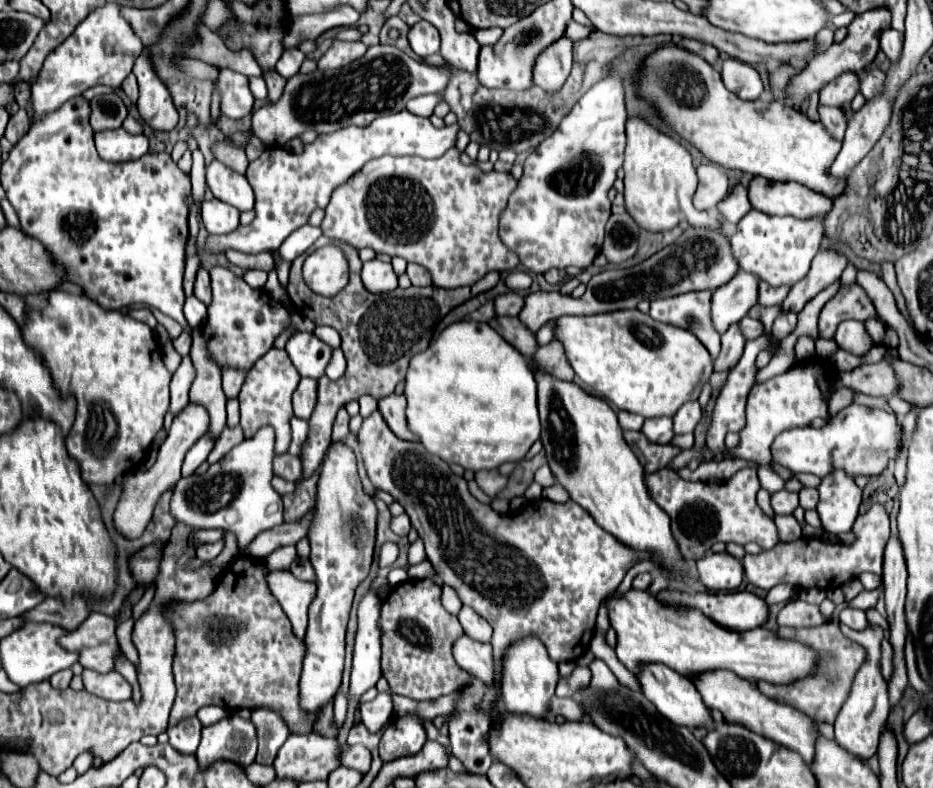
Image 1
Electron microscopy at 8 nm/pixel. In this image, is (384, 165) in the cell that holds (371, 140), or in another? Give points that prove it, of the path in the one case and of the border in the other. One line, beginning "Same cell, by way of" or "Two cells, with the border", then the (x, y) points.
Two cells, with the border (336, 190), (359, 172), (369, 160), (377, 159), (379, 156), (420, 156), (426, 159), (438, 157)

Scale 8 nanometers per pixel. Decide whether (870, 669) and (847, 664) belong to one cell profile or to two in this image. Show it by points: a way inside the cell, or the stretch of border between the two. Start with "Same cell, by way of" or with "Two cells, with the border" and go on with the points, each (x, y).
Two cells, with the border (833, 723), (841, 706), (849, 697), (854, 675), (866, 658), (865, 648), (858, 642), (851, 640), (848, 636), (845, 636), (840, 624)

